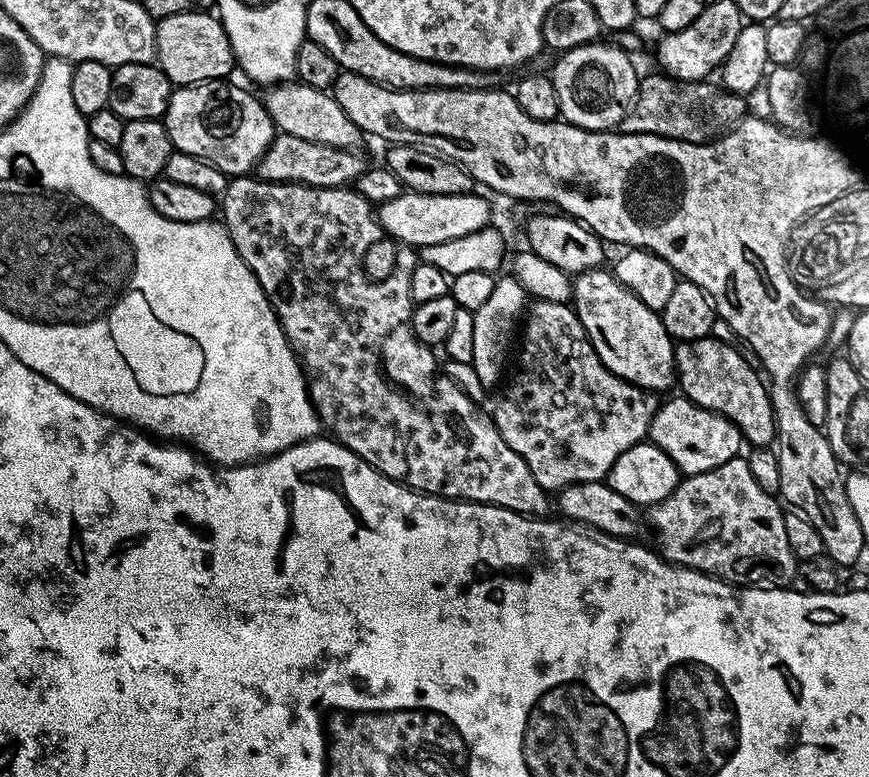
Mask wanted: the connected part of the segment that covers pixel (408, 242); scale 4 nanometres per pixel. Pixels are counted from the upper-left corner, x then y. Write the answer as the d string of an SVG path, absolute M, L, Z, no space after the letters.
M473 192L465 197L431 197L430 194L400 193L394 199L381 203L376 210L376 217L381 231L387 236L404 243L404 246L412 247L426 246L429 243L439 243L444 239L451 239L453 236L461 236L469 229L484 228L491 223L491 203L487 197Z

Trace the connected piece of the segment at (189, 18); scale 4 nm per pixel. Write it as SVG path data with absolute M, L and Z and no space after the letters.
M189 10L182 14L170 14L170 18L158 21L155 63L164 71L173 86L223 80L231 77L232 68L234 72L230 38L219 19L208 10Z

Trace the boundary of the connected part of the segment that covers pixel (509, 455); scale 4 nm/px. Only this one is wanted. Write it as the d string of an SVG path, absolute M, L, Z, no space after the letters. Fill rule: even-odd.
M245 174L229 179L226 190L222 197L222 223L234 250L246 262L248 269L254 274L254 278L262 286L270 306L276 312L278 322L290 342L297 360L300 361L305 373L308 385L308 397L312 400L312 406L316 409L316 415L320 417L321 425L332 432L340 428L340 416L348 424L353 424L360 431L360 445L358 451L364 457L369 466L382 473L392 484L405 488L421 498L429 500L449 500L459 504L498 504L502 508L508 508L511 512L517 512L531 520L540 520L545 515L546 504L536 493L537 481L532 479L531 474L522 466L522 462L502 442L499 432L496 431L495 423L487 420L482 413L473 405L467 404L447 384L439 371L432 369L432 364L427 360L423 351L417 350L409 343L405 335L405 313L406 301L404 291L406 290L406 274L410 267L409 261L403 255L395 256L390 249L384 248L376 256L376 273L371 276L364 272L368 263L372 260L372 251L378 248L378 240L368 240L368 232L356 224L356 208L344 200L344 196L336 196L336 188L315 188L305 184L283 184L282 182L270 182L262 180L252 174ZM352 260L352 268L357 274L353 280L344 281L344 272L340 264L348 264Z

